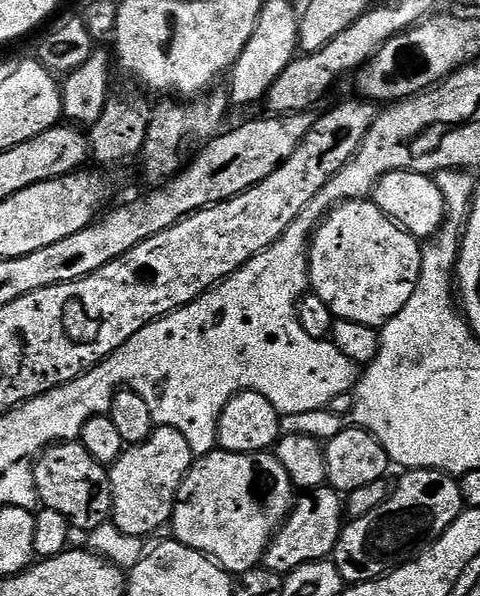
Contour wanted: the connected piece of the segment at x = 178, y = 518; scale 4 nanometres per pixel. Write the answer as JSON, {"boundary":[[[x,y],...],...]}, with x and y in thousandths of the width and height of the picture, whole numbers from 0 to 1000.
{"boundary":[[[450,755],[400,777],[373,817],[352,886],[373,911],[438,933],[475,963],[504,963],[546,948],[565,901],[606,859],[606,826],[606,804],[579,763]]]}

